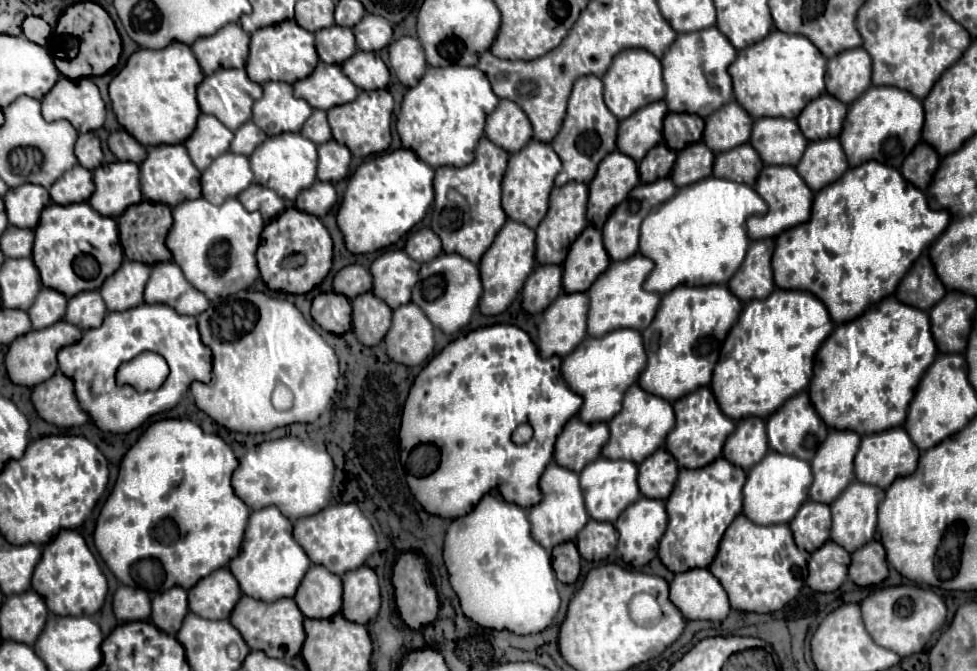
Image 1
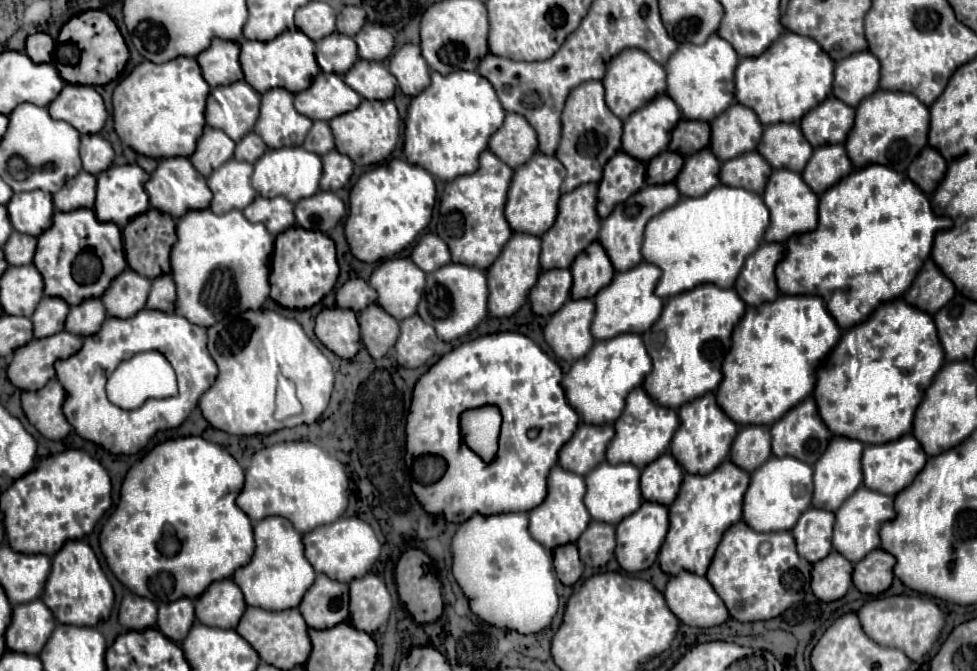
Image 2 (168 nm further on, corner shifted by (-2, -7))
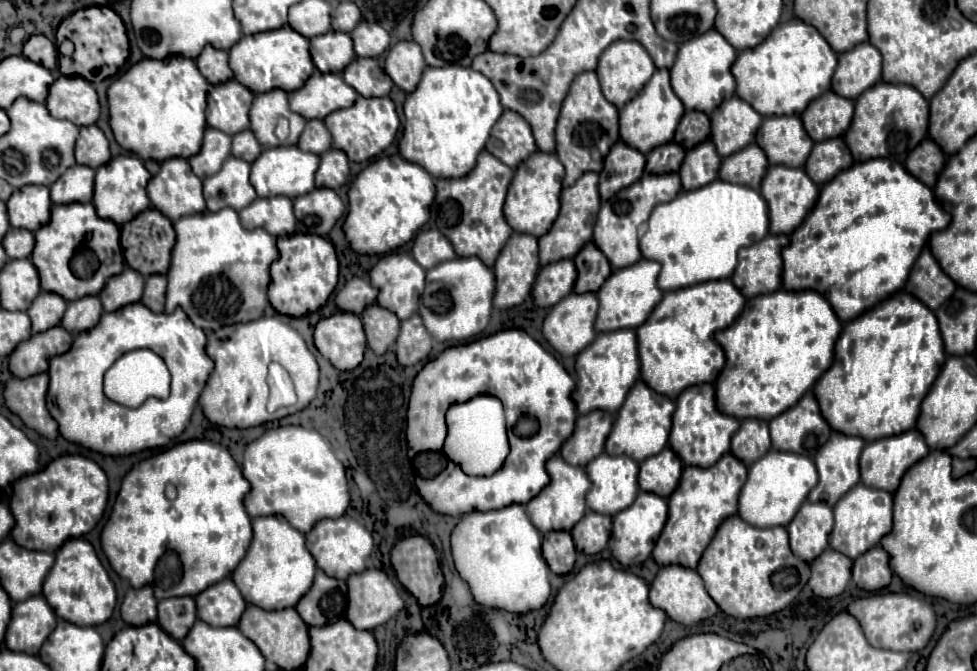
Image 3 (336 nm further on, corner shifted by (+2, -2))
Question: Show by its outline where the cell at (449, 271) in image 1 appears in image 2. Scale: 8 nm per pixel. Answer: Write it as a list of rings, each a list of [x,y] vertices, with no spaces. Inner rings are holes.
[[[451,262],[427,274],[427,286],[417,314],[437,330],[439,340],[451,342],[469,334],[487,316],[487,296],[487,274],[483,270]]]

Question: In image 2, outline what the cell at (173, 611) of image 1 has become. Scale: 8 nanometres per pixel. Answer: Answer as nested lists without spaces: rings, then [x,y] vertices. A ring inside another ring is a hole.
[[[181,598],[181,600],[175,600],[173,604],[159,606],[157,628],[169,640],[175,640],[175,642],[185,640],[193,622],[195,622],[195,612],[193,612],[193,600],[189,598]]]

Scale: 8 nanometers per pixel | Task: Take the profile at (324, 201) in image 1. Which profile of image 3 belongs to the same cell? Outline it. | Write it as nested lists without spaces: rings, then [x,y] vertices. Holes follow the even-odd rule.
[[[313,189],[307,195],[293,199],[297,215],[297,231],[325,237],[337,219],[343,215],[343,201],[335,191]]]

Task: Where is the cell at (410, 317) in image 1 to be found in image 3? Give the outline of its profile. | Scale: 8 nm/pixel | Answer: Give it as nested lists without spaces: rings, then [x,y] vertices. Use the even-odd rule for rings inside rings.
[[[417,313],[401,321],[401,331],[395,343],[397,361],[401,365],[415,365],[417,361],[429,355],[431,345],[433,345],[433,339]]]

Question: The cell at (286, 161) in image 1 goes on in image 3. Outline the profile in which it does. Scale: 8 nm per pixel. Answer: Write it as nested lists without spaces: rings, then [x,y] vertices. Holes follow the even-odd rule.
[[[297,145],[289,147],[271,147],[263,149],[263,153],[251,163],[251,183],[259,197],[273,197],[273,195],[285,195],[285,197],[297,197],[305,195],[315,189],[315,173],[319,167],[319,155],[301,151]]]

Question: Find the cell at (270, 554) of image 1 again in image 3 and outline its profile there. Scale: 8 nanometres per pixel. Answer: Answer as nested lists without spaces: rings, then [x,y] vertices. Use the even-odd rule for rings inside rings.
[[[283,515],[255,517],[253,521],[253,541],[245,559],[233,571],[233,581],[237,583],[243,599],[251,605],[265,609],[281,609],[297,605],[297,599],[313,583],[315,559],[305,549],[305,537],[293,529]]]

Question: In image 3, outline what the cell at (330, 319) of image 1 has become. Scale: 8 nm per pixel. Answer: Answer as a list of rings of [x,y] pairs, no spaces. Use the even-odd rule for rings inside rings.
[[[337,311],[331,317],[323,317],[315,325],[315,347],[337,369],[355,369],[365,353],[365,333],[361,317],[347,311]]]

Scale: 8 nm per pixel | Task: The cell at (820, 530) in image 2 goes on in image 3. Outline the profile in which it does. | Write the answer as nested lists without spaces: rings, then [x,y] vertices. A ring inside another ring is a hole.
[[[805,501],[793,521],[787,525],[791,551],[811,563],[827,547],[829,533],[833,529],[833,511],[825,503]]]

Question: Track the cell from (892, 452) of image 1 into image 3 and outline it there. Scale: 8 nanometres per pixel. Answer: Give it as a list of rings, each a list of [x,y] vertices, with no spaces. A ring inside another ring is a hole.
[[[917,429],[905,431],[905,433],[895,435],[895,437],[885,437],[885,439],[879,439],[879,441],[871,441],[871,443],[865,445],[865,449],[861,453],[861,459],[859,459],[861,481],[867,487],[877,487],[877,489],[895,493],[897,487],[899,487],[899,483],[901,483],[903,473],[913,463],[917,463],[919,459],[923,459],[927,453],[929,453],[929,447],[927,447],[923,435]]]

